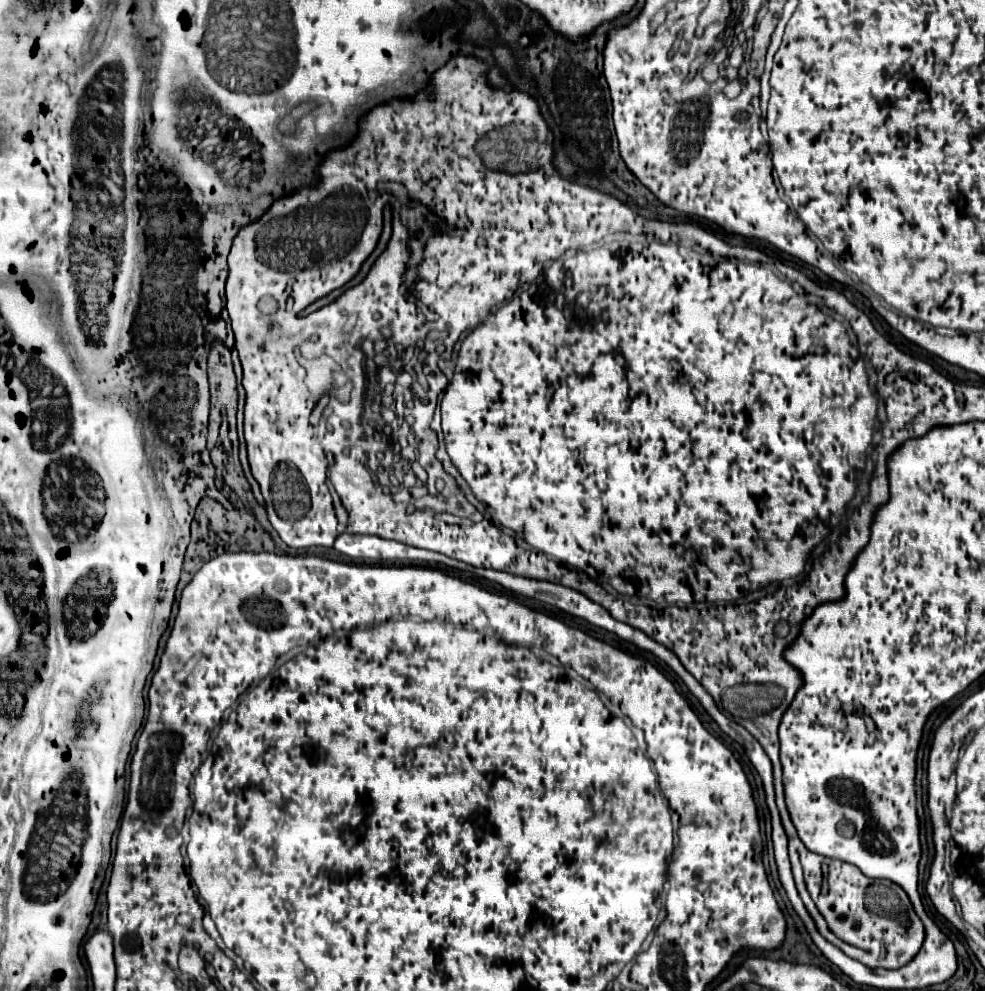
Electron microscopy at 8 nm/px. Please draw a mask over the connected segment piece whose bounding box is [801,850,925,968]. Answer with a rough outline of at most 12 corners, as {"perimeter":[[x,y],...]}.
{"perimeter":[[801,850],[807,890],[843,942],[905,966],[923,922],[905,890]]}

